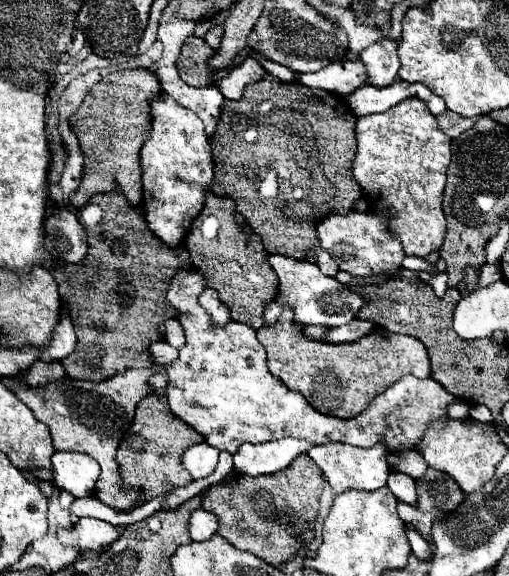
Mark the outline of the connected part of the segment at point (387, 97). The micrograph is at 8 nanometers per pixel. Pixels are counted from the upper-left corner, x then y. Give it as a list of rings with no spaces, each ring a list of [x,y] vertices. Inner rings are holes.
[[[402,79],[394,81],[394,85],[386,87],[386,89],[374,89],[372,85],[360,87],[354,93],[348,95],[348,105],[352,107],[352,111],[362,117],[362,115],[372,115],[372,113],[380,113],[380,111],[388,111],[390,107],[398,105],[400,101],[408,99],[408,97],[418,97],[422,101],[426,101],[428,109],[434,115],[446,115],[446,103],[434,95],[426,85],[422,83],[404,83]]]

